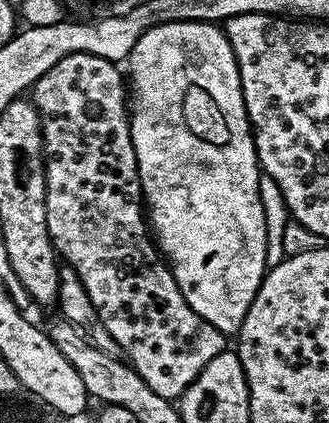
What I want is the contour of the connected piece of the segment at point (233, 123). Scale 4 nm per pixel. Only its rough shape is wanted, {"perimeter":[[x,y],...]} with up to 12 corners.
{"perimeter":[[214,22],[126,59],[140,192],[226,336],[266,273],[256,139]]}

